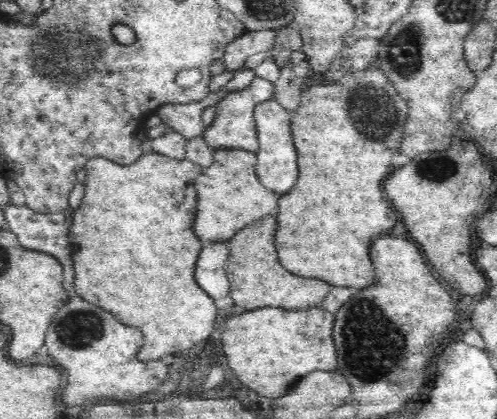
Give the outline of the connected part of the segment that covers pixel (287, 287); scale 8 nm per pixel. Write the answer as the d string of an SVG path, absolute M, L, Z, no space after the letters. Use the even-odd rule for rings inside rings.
M267 215L242 230L228 240L229 257L226 261L226 274L230 283L230 296L234 303L246 310L260 307L282 307L300 309L319 303L329 293L331 285L321 279L303 279L291 275L283 269L275 251L277 219Z

